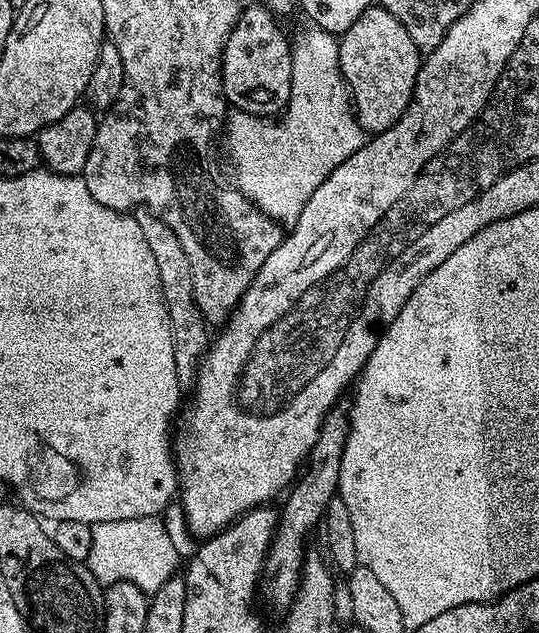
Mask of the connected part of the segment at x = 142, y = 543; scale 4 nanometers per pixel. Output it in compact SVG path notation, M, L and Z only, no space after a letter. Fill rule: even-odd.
M152 515L131 517L127 521L92 524L91 553L87 566L98 583L108 585L115 581L131 581L131 585L139 585L139 589L147 593L167 585L167 581L178 574L182 563L177 543L173 540L172 533L165 528L163 520L164 518Z

